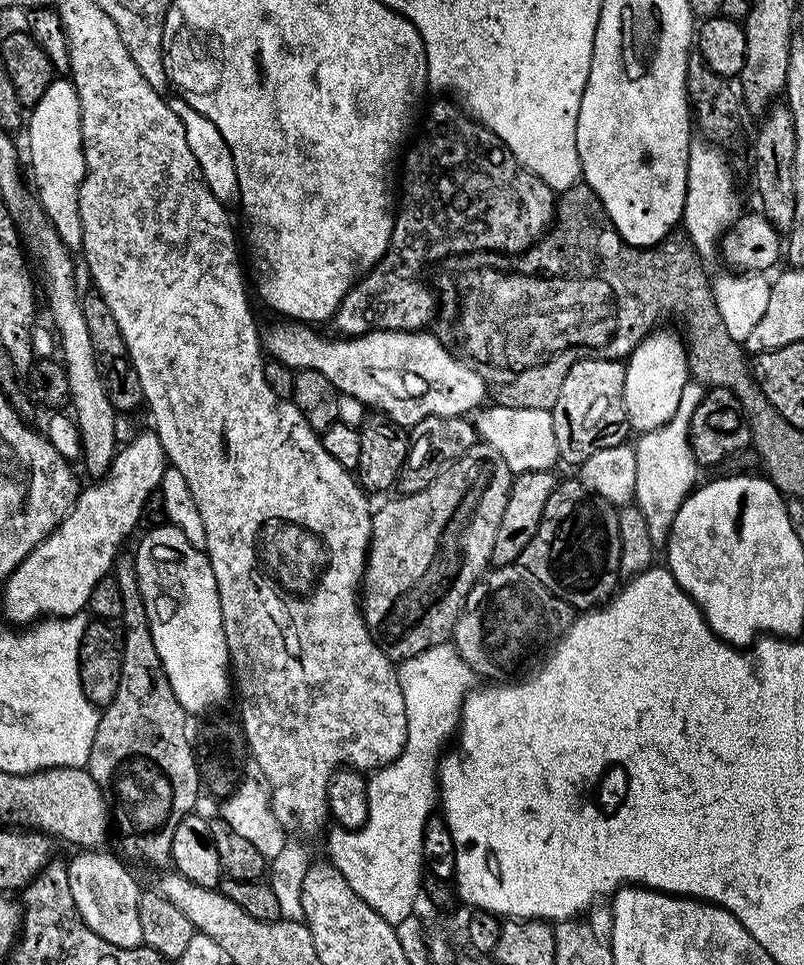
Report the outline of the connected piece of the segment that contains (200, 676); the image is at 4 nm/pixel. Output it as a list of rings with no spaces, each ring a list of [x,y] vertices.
[[[161,526],[143,534],[134,563],[150,618],[150,634],[154,634],[154,650],[158,650],[170,690],[185,713],[208,712],[226,703],[228,691],[234,688],[214,570],[207,555],[195,549],[182,530]]]

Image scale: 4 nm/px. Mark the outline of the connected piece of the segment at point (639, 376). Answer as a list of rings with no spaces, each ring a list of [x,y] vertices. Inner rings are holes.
[[[653,330],[635,348],[624,364],[624,418],[633,433],[656,431],[666,424],[678,409],[683,387],[690,381],[688,351],[679,335]]]

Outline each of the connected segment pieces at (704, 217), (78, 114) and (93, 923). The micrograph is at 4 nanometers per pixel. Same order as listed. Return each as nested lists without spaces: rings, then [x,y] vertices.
[[[694,142],[690,146],[688,155],[688,193],[684,203],[684,218],[682,228],[685,228],[687,239],[694,245],[697,253],[705,254],[712,248],[712,243],[719,241],[724,233],[740,219],[742,207],[740,208],[740,196],[736,193],[736,176],[732,173],[732,164],[728,161],[728,156],[720,148],[715,148],[715,143],[704,142],[700,144]]]
[[[53,79],[51,86],[42,94],[42,98],[38,98],[38,102],[31,105],[30,111],[26,116],[26,133],[27,132],[28,156],[32,159],[32,172],[36,175],[36,184],[34,180],[34,195],[36,199],[40,201],[40,207],[43,208],[44,213],[47,214],[48,221],[58,230],[58,236],[62,238],[64,245],[73,250],[79,249],[82,245],[82,218],[78,214],[78,198],[80,197],[80,187],[84,181],[84,147],[82,146],[82,110],[80,109],[80,102],[78,100],[78,90],[72,85],[71,79]]]
[[[80,850],[75,853],[77,856],[73,860],[67,861],[70,894],[74,894],[74,906],[78,906],[78,914],[82,914],[86,926],[90,926],[90,930],[94,930],[94,934],[106,938],[106,942],[123,948],[139,948],[144,944],[142,918],[140,917],[142,899],[140,884],[132,877],[131,870],[118,857],[100,851],[104,850]]]

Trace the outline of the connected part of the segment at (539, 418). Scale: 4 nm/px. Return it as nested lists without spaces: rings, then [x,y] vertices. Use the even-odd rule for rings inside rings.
[[[491,405],[479,409],[472,418],[476,433],[483,443],[494,446],[514,474],[526,471],[551,471],[559,461],[550,410]]]

